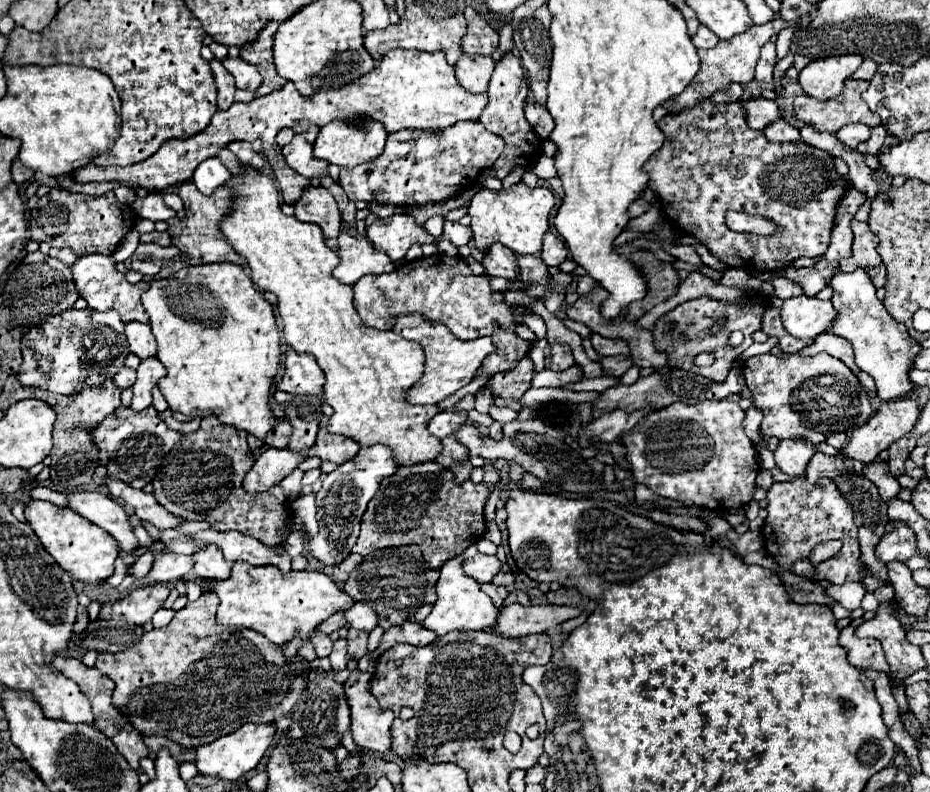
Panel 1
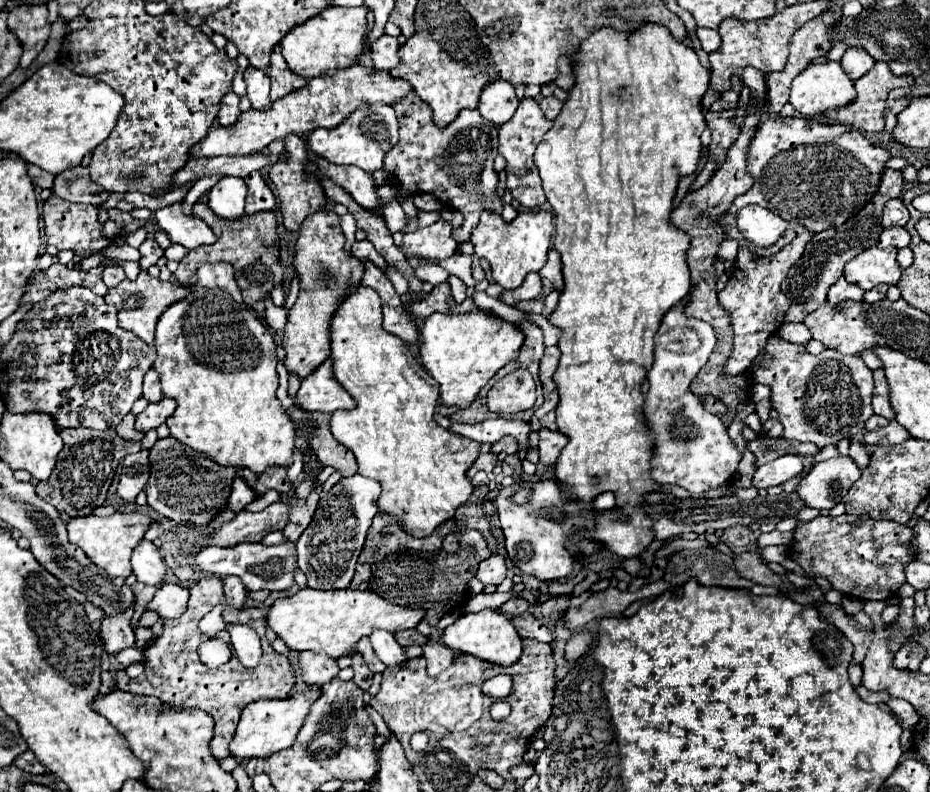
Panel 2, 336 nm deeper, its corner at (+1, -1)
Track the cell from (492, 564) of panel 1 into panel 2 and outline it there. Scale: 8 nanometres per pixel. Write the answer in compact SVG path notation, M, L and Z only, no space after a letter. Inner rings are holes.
M498 554L498 556L490 556L488 560L484 560L480 564L478 572L476 572L476 578L484 586L488 586L488 584L498 586L500 582L504 582L504 578L506 578L506 562L504 562L504 558Z

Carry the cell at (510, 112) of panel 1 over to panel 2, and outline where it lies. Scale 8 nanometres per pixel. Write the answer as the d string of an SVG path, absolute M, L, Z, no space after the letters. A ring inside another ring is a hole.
M524 98L514 114L514 120L510 120L508 124L500 126L500 148L498 152L506 158L508 166L508 190L512 192L514 200L520 202L520 206L530 208L530 210L538 210L546 204L546 196L540 184L540 176L538 176L538 168L532 160L536 146L542 142L542 136L552 128L552 122L546 120L546 116L542 116L542 110L538 106L536 100L532 98Z

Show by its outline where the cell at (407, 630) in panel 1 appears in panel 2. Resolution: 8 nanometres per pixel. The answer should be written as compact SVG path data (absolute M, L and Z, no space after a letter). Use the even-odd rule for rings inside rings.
M430 638L426 644L422 644L424 648L424 658L428 660L428 674L436 676L440 672L444 672L452 660L454 660L454 650L446 648L442 642Z

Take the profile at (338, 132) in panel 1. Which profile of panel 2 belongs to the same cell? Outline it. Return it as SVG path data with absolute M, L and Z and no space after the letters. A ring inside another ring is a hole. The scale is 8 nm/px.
M362 104L336 128L316 128L306 144L316 156L342 166L358 166L372 174L382 168L386 152L398 142L398 116L390 104Z

